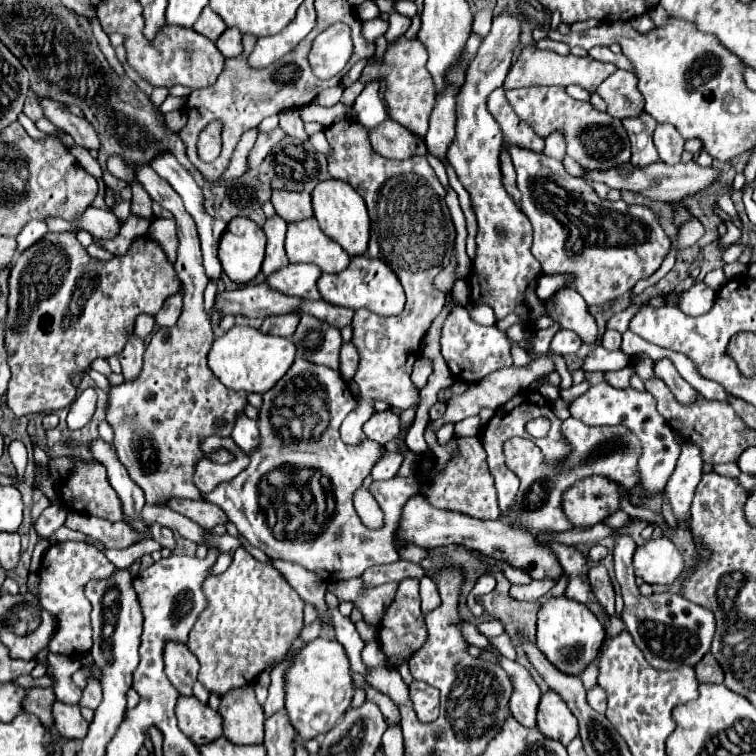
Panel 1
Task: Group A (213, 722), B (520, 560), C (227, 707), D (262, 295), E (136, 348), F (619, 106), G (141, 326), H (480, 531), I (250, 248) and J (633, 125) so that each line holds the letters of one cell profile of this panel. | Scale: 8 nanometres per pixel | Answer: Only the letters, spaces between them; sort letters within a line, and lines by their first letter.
A
B H
C
D
E
F
G
I
J

